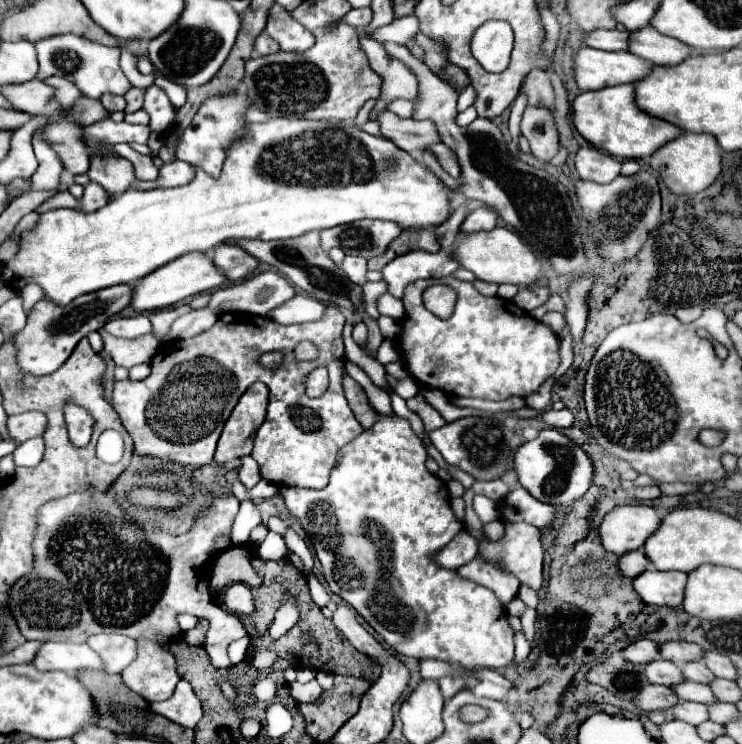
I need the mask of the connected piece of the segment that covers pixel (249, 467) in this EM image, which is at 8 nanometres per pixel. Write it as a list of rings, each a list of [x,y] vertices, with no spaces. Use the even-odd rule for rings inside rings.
[[[252,456],[242,458],[242,466],[240,466],[240,472],[238,472],[238,480],[240,480],[246,488],[252,488],[252,486],[256,486],[256,484],[262,480],[260,470],[258,470],[258,464],[254,462]]]

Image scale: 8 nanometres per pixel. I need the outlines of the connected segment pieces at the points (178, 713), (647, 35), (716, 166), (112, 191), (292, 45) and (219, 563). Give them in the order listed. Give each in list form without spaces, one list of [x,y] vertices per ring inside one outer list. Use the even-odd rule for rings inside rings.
[[[178,683],[172,697],[162,702],[150,702],[150,710],[176,722],[184,728],[194,728],[202,718],[202,702],[189,683]]]
[[[646,26],[642,30],[632,32],[628,48],[636,56],[638,54],[654,54],[654,56],[648,56],[646,60],[656,66],[672,66],[672,64],[678,64],[678,62],[690,58],[690,56],[700,54],[698,50],[694,50],[694,48],[690,48],[670,36],[660,34],[652,26]],[[660,54],[668,54],[668,56],[660,56]]]
[[[684,132],[676,140],[662,146],[650,158],[650,166],[660,174],[660,178],[674,194],[698,194],[698,192],[704,192],[708,186],[712,186],[720,176],[722,172],[720,156],[722,156],[722,148],[718,146],[712,134]]]
[[[98,152],[90,162],[90,170],[86,174],[92,182],[100,184],[110,198],[126,192],[136,180],[132,164],[114,152],[110,154],[110,158],[108,152]]]
[[[274,4],[270,8],[270,14],[268,14],[268,22],[266,22],[266,32],[280,44],[282,50],[290,52],[304,52],[308,48],[314,46],[314,36],[304,28],[300,26],[292,16],[290,12],[286,12],[282,6]]]
[[[232,546],[224,550],[214,562],[210,590],[214,594],[220,594],[232,582],[246,582],[250,588],[260,586],[260,576],[254,572],[250,558],[252,554],[244,546]]]

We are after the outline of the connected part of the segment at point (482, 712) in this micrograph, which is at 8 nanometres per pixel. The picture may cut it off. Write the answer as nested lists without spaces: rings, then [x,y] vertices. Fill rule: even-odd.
[[[476,704],[462,706],[458,714],[460,714],[460,720],[466,722],[466,724],[478,724],[478,722],[482,722],[482,720],[488,718],[488,710],[482,708],[482,706],[476,706]]]

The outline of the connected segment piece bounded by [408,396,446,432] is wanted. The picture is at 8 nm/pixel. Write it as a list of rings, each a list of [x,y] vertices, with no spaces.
[[[416,396],[416,398],[408,400],[408,406],[410,406],[412,412],[416,412],[416,414],[422,418],[426,432],[432,432],[432,430],[436,430],[438,426],[444,426],[444,424],[446,424],[444,418],[442,418],[422,396]]]

